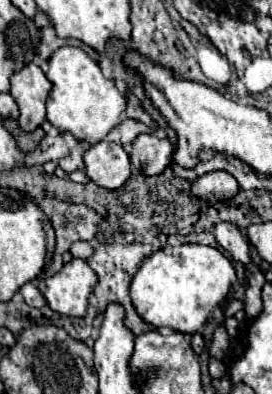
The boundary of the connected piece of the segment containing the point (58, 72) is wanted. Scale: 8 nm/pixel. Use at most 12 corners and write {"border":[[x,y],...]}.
{"border":[[79,47],[49,59],[47,121],[95,145],[125,97]]}

